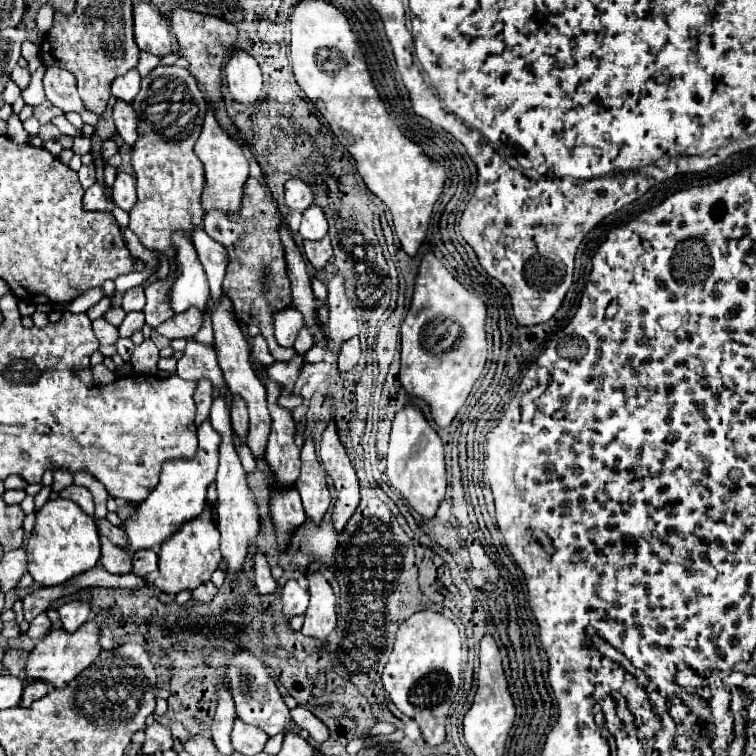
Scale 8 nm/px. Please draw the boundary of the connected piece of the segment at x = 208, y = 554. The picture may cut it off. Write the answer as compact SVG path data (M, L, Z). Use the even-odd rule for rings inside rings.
M206 501L204 511L200 517L186 521L184 525L180 525L180 529L170 535L170 539L166 539L160 547L160 561L158 561L158 571L160 577L154 581L154 585L164 591L164 593L180 593L184 589L196 589L200 583L208 581L212 571L220 565L222 555L218 549L218 527L216 527L216 519L214 519L214 505Z

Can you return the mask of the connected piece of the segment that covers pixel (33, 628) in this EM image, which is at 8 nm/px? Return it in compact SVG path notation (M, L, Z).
M40 613L32 623L30 623L30 629L28 629L28 637L32 639L42 639L46 633L50 631L50 619L46 613Z

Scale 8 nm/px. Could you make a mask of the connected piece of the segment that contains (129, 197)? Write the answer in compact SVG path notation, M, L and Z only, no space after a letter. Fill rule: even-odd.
M118 173L116 181L112 185L112 197L120 209L130 211L136 203L136 181L134 181L134 177L128 173Z

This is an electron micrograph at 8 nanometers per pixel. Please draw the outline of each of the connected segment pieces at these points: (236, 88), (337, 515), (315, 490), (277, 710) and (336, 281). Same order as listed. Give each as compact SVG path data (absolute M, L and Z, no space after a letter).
M236 51L224 67L230 95L236 103L252 105L262 91L262 71L254 57L244 51Z
M334 423L328 425L328 429L322 435L320 441L320 461L324 463L328 475L332 477L332 483L336 487L336 501L332 511L332 521L338 531L344 529L346 521L352 517L360 493L358 493L358 477L354 467L350 465L350 459L346 457L344 447L338 441Z
M312 437L306 439L306 443L302 447L302 455L300 455L302 469L298 475L296 489L300 491L306 517L310 517L318 525L330 507L330 491L328 491L326 473L318 461L314 449L316 449L314 439Z
M248 651L238 653L230 663L228 663L228 679L230 679L230 693L234 695L236 703L236 713L240 719L246 723L264 729L270 737L272 735L286 735L286 727L290 725L290 709L284 703L282 695L278 693L276 683L268 675L264 663L250 655Z
M334 275L328 281L328 309L330 309L328 335L336 343L344 343L346 339L358 335L356 311L346 297L346 285L342 275Z

